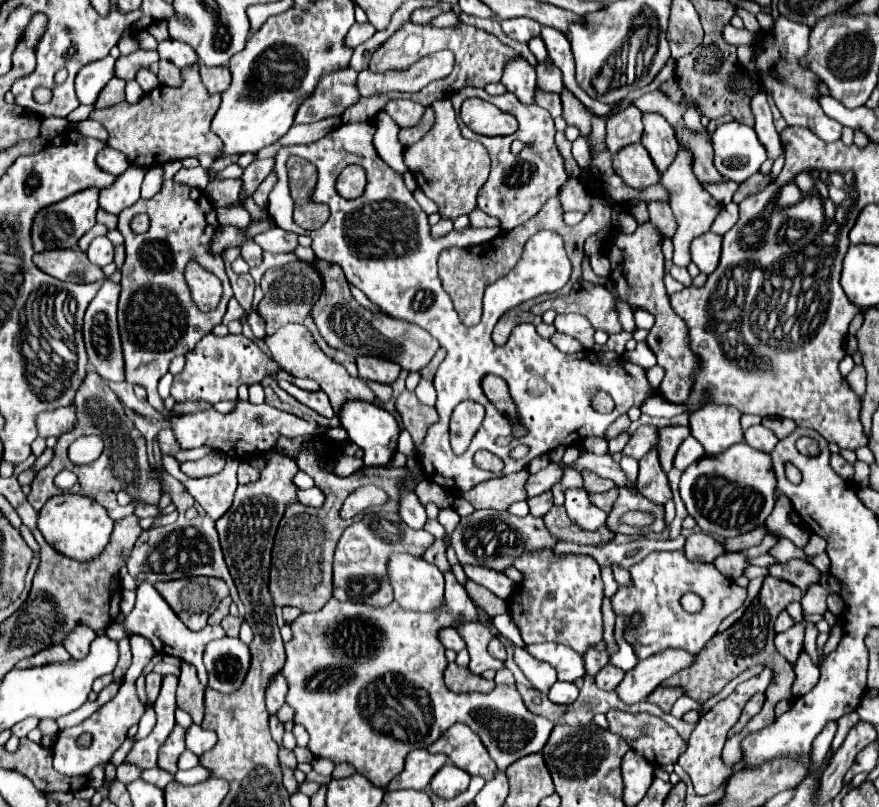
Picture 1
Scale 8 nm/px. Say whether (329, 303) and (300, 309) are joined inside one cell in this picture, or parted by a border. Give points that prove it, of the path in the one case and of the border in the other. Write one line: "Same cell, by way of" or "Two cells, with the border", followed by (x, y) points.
Two cells, with the border (317, 266), (322, 273), (323, 292), (322, 295), (319, 295), (318, 303), (311, 309), (311, 315), (314, 317), (314, 322), (323, 339), (329, 344)

